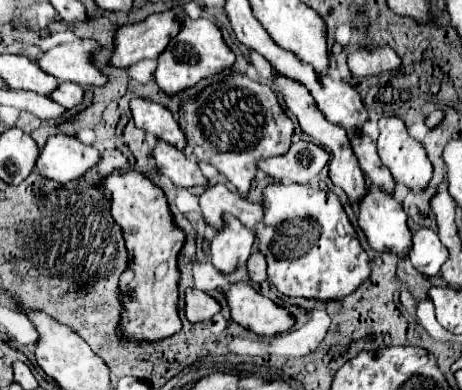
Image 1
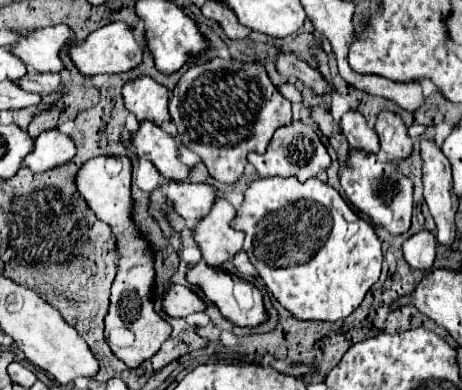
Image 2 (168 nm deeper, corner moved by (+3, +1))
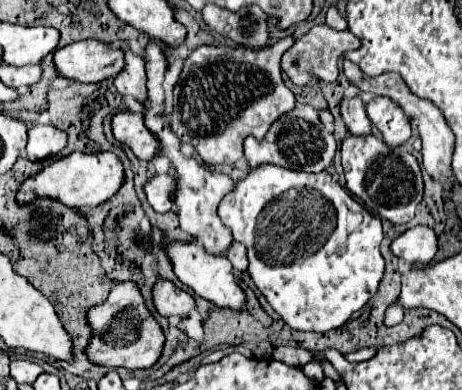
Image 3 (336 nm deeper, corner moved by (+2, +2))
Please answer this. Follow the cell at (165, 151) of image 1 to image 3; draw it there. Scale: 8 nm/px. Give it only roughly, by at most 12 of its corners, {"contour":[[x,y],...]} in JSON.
{"contour":[[143,114],[113,116],[113,136],[139,160],[159,154]]}

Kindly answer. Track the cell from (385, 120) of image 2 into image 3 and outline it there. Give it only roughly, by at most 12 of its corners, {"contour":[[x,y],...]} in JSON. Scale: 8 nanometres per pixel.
{"contour":[[373,98],[367,116],[387,146],[411,136],[409,118],[389,98]]}

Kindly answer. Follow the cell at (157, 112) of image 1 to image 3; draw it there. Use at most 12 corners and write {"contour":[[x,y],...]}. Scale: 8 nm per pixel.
{"contour":[[125,48],[125,68],[115,76],[121,96],[145,104],[147,72],[143,58]]}

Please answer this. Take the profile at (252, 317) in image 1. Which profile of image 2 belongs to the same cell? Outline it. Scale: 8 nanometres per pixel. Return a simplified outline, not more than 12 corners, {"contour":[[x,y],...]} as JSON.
{"contour":[[198,261],[186,273],[234,325],[266,321],[250,281]]}

